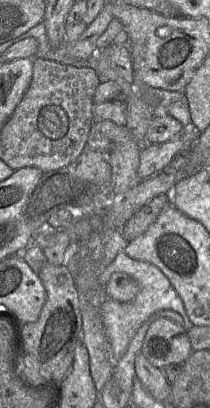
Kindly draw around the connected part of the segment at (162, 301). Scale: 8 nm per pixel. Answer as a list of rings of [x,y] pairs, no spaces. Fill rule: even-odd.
[[[120,251],[115,259],[103,269],[97,280],[105,294],[106,285],[114,272],[124,272],[133,277],[140,286],[137,296],[129,302],[119,302],[105,296],[101,302],[100,309],[102,322],[111,356],[115,362],[120,360],[125,354],[129,343],[135,336],[140,326],[147,321],[154,313],[161,310],[174,310],[178,312],[184,320],[184,328],[189,331],[193,324],[190,321],[183,300],[176,292],[166,275],[154,264],[131,258],[124,251]]]

